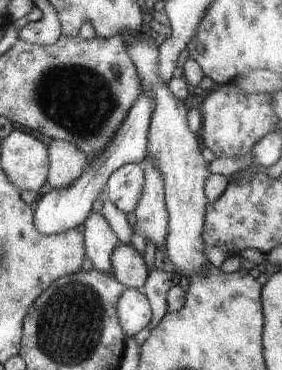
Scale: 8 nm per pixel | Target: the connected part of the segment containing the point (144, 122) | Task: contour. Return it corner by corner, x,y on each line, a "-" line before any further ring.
141,91
133,106
127,111
126,119
115,131
115,136
104,146
104,149
83,169
76,181
65,188
54,188
51,192
38,198
34,211
35,228
44,235
57,234
75,229
91,214
91,205
98,198
100,191
106,188
106,182
112,172
127,163
143,164
148,156
148,128
154,109
154,102

